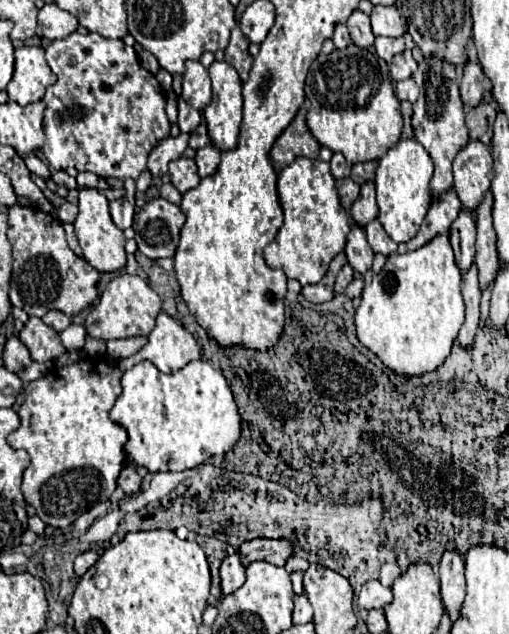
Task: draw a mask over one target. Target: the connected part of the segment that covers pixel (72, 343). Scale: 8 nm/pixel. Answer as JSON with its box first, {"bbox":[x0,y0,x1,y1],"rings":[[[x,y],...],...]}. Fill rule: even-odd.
{"bbox":[59,323,87,351],"rings":[[[71,323],[65,331],[59,333],[59,337],[61,337],[61,341],[63,341],[63,345],[65,345],[67,351],[79,351],[79,349],[83,349],[83,345],[85,345],[87,331],[85,331],[83,325]]]}

